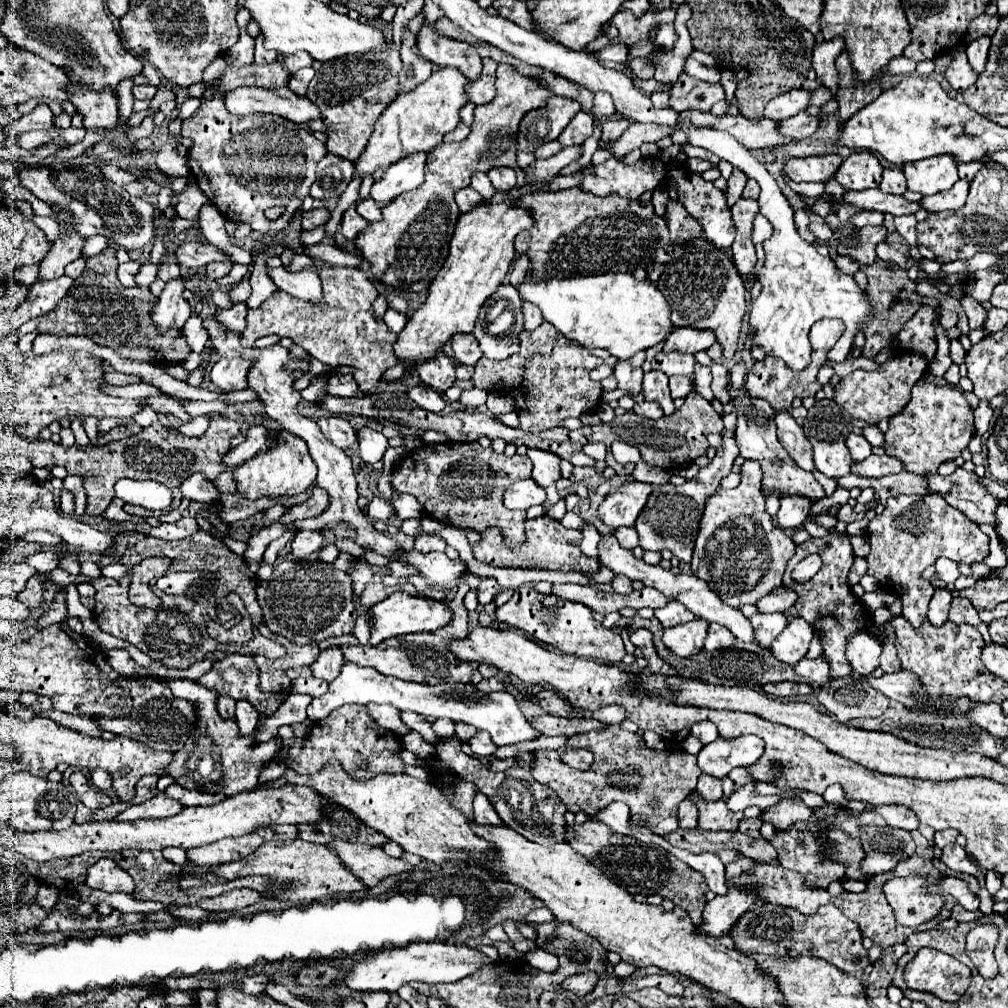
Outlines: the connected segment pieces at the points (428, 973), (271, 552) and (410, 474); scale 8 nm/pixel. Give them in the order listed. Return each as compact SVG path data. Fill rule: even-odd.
M413 942L403 948L387 948L379 950L371 958L365 958L355 964L355 968L345 976L345 984L353 990L363 992L379 992L389 990L397 992L403 984L411 980L427 982L427 984L441 984L441 982L459 982L489 966L491 958L479 952L477 948L469 948L465 944L447 944L447 942Z
M287 532L287 534L283 534L281 538L273 540L273 542L267 546L267 550L265 550L263 562L267 562L267 564L275 564L275 556L279 556L279 552L285 548L285 544L289 544L289 542L291 542L293 534L295 534L295 532Z
M445 442L423 444L419 450L407 452L393 470L393 488L415 496L427 516L443 524L477 532L497 526L505 546L517 550L525 542L523 522L527 514L523 510L507 510L503 506L503 492L513 482L525 478L531 478L531 460L527 456L515 454L513 458L507 458L493 448L483 448L479 442Z

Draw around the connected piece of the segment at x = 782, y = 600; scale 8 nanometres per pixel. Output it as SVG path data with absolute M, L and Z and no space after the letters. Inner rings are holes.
M785 586L769 592L759 602L759 612L787 612L791 606L795 606L795 590L789 590Z

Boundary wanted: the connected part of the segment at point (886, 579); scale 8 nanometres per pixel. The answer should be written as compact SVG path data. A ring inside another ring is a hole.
M925 494L925 496L895 496L887 500L887 506L883 512L879 512L867 526L867 540L871 544L871 552L867 556L869 562L869 570L867 574L871 574L873 578L877 578L879 584L891 584L897 586L897 594L903 600L903 616L915 626L919 628L921 622L927 616L927 604L933 596L933 586L929 586L927 580L921 578L921 572L929 566L935 564L935 560L939 556L947 556L953 562L965 562L965 564L973 564L973 562L981 562L987 554L989 554L989 536L983 534L979 530L979 526L975 526L975 522L971 522L961 510L955 510L953 506L947 506L945 498L941 494ZM899 526L921 526L919 532L909 532L903 530Z

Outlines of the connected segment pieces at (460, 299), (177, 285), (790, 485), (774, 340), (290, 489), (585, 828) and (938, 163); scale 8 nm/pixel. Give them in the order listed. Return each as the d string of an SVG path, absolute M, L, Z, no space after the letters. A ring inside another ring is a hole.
M497 190L493 198L481 200L477 208L459 216L451 238L449 256L437 278L431 282L425 304L409 318L407 326L397 336L395 356L399 360L409 360L411 364L427 360L453 334L473 330L479 308L503 282L515 258L513 238L521 230L529 230L533 226L531 212L519 206L519 200L521 196L511 196L511 190Z
M173 278L167 282L163 294L159 296L159 304L155 306L151 318L159 326L159 330L167 328L183 328L187 318L193 314L189 302L183 298L185 290L185 278Z
M745 386L739 388L739 396L731 400L733 410L743 414L743 420L737 422L737 430L735 430L735 442L739 446L739 452L743 458L753 458L761 462L763 468L763 488L779 488L783 492L789 494L799 494L805 496L809 500L819 500L825 496L823 486L813 478L813 474L799 470L799 466L795 466L795 462L791 462L791 456L783 450L783 446L779 444L777 436L775 436L775 410L769 402L763 402L761 398L751 398L745 390Z
M685 122L683 132L689 136L689 144L701 146L713 154L717 154L721 160L729 160L735 168L743 170L749 178L755 178L761 186L761 198L759 198L759 210L761 214L773 224L775 234L763 242L765 248L765 266L757 270L759 282L763 284L763 290L759 298L751 302L749 310L749 330L745 334L749 346L761 346L767 356L777 356L785 360L787 366L793 370L803 370L811 362L811 344L809 344L809 328L815 324L815 320L821 318L839 318L845 324L845 332L841 340L831 348L829 358L835 362L843 362L851 348L853 340L859 332L863 332L863 326L871 320L875 320L875 306L871 306L865 290L859 288L853 276L841 274L835 266L835 262L827 256L821 256L815 246L807 244L795 224L793 224L793 208L789 206L787 198L781 194L775 178L765 170L765 166L751 156L751 152L741 146L731 134L711 130L711 128L695 128L689 122Z
M287 430L279 432L279 438L275 438L275 444L271 444L265 452L259 452L255 458L243 462L235 470L237 480L237 492L245 494L249 500L261 498L261 496L297 496L305 492L315 482L317 466L309 454L307 444L289 434Z
M587 820L585 824L575 824L575 836L567 844L585 856L591 864L603 868L603 872L623 886L629 894L659 894L663 898L673 900L677 906L687 910L695 926L703 924L703 906L707 904L707 882L701 872L689 868L681 860L677 860L671 852L661 846L647 846L645 842L613 832L607 824L597 820Z
M951 154L909 162L903 166L903 174L907 178L907 188L923 196L945 192L959 180L957 162Z

